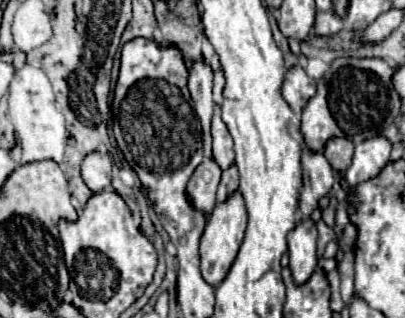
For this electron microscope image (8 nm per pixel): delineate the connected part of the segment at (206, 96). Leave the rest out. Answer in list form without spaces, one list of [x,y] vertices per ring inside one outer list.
[[[194,62],[190,68],[188,90],[192,94],[196,114],[202,122],[202,140],[204,140],[204,156],[212,158],[212,136],[210,136],[210,120],[214,112],[212,100],[212,70],[208,62]]]

